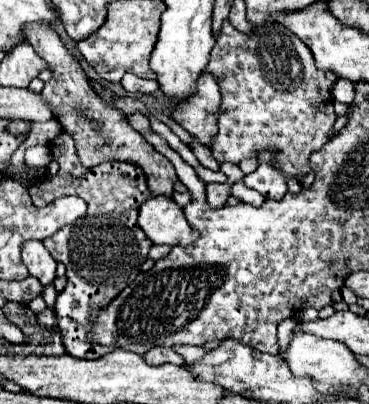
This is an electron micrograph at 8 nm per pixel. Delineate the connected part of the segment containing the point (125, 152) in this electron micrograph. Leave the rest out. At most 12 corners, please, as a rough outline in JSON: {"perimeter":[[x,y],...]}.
{"perimeter":[[57,32],[27,42],[55,68],[41,96],[75,140],[85,168],[107,160],[143,170],[173,194],[173,164],[121,110],[107,106]]}

